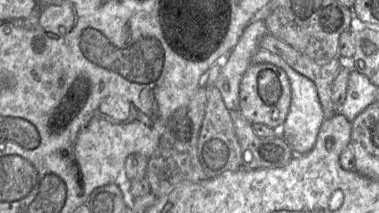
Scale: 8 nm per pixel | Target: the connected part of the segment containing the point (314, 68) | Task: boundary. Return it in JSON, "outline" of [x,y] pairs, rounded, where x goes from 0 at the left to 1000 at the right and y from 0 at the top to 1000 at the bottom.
{"outline":[[[702,155],[689,178],[683,230],[734,258],[778,333],[831,390],[858,559],[873,554],[889,531],[876,469],[876,404],[900,324],[892,268],[858,300],[842,300],[712,155]]]}

